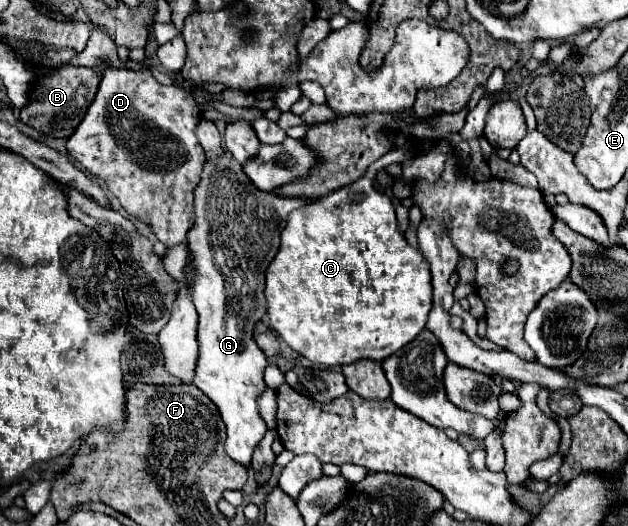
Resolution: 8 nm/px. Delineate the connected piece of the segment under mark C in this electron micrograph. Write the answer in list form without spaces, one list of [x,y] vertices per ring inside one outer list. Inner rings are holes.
[[[374,165],[368,169],[368,173],[346,185],[340,187],[338,191],[316,199],[316,201],[308,201],[304,207],[292,211],[288,215],[288,223],[280,235],[280,249],[278,255],[272,259],[272,263],[266,269],[266,287],[264,287],[264,295],[266,295],[266,303],[268,303],[268,317],[270,317],[270,325],[272,329],[302,357],[310,359],[312,363],[318,365],[326,365],[326,367],[338,367],[338,365],[346,365],[346,363],[354,363],[358,359],[372,359],[372,361],[384,361],[386,357],[390,357],[392,353],[396,353],[398,349],[402,349],[406,343],[410,343],[424,327],[428,321],[428,313],[432,307],[432,285],[430,285],[430,267],[426,265],[426,259],[422,257],[420,251],[416,251],[414,247],[410,247],[406,243],[406,239],[398,233],[398,223],[396,223],[396,213],[394,213],[394,205],[390,201],[390,197],[386,193],[374,191]]]

